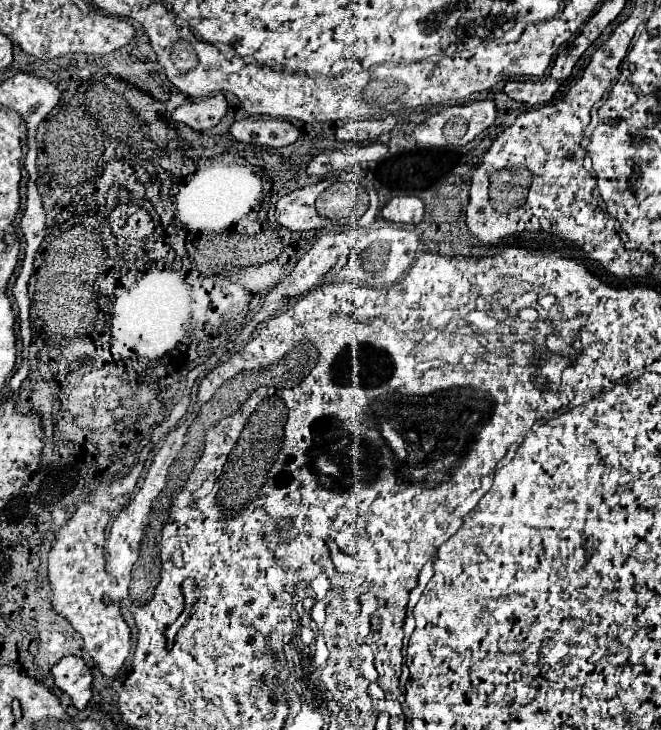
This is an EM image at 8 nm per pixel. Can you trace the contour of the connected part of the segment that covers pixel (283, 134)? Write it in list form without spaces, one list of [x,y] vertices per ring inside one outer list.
[[[243,119],[229,131],[237,141],[265,147],[285,147],[299,139],[299,129],[283,119]]]

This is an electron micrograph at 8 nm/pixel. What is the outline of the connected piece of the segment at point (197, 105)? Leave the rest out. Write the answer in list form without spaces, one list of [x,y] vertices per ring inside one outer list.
[[[219,93],[213,97],[205,97],[199,101],[187,101],[173,111],[173,119],[189,125],[195,131],[205,131],[215,127],[227,113],[227,99]]]

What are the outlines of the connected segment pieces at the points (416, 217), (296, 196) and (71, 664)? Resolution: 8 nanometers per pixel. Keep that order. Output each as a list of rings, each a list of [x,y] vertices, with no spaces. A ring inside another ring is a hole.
[[[395,197],[391,199],[381,215],[389,223],[401,223],[401,225],[417,225],[423,219],[423,201],[419,197]]]
[[[331,179],[319,181],[315,185],[295,189],[277,201],[275,217],[289,231],[309,231],[309,229],[335,229],[327,217],[315,211],[317,197],[331,185]]]
[[[63,657],[55,667],[53,667],[53,679],[55,685],[65,691],[67,695],[71,695],[73,705],[77,709],[83,709],[89,699],[91,699],[91,669],[85,665],[85,661],[81,657]]]

